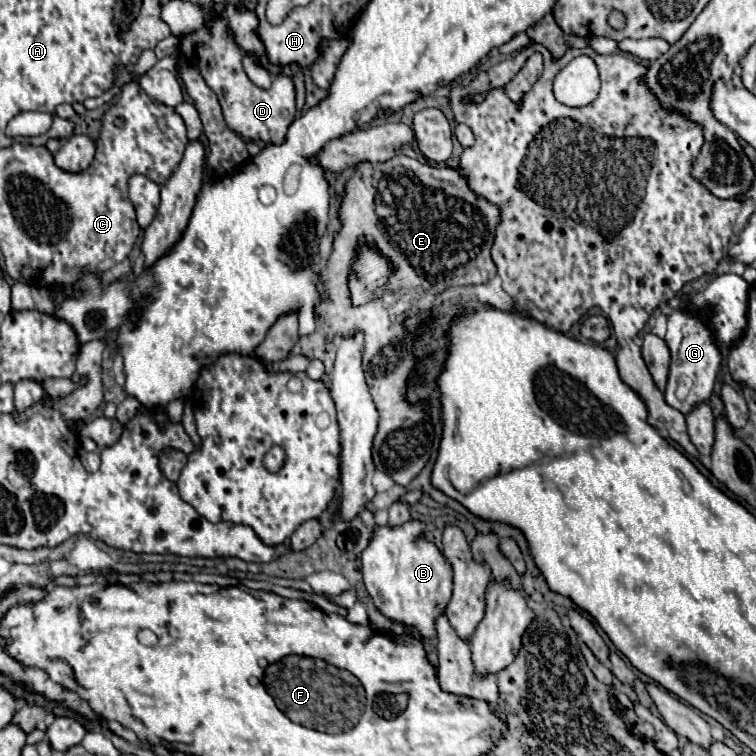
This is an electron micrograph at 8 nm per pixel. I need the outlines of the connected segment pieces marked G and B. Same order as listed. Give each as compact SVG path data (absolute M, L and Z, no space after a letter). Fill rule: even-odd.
M684 304L678 306L670 316L668 316L668 332L666 332L666 344L670 348L672 354L672 364L670 364L670 378L668 378L668 386L666 386L666 402L676 408L682 414L690 414L698 404L708 402L708 398L712 396L714 390L714 382L718 376L718 368L720 368L720 350L712 338L710 328L694 314L684 310ZM682 378L690 378L692 380L692 388L686 394L684 400L678 400L676 396L676 388L680 384Z
M410 520L404 526L376 528L370 546L362 554L362 574L374 606L392 622L412 626L422 638L436 642L436 620L444 614L452 594L452 568L440 550L420 538L424 524Z

